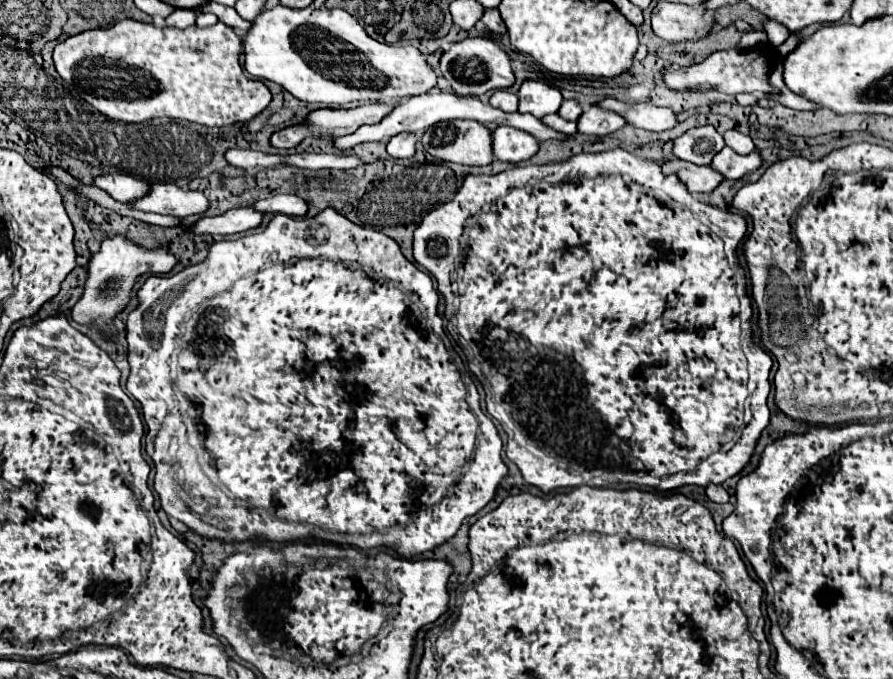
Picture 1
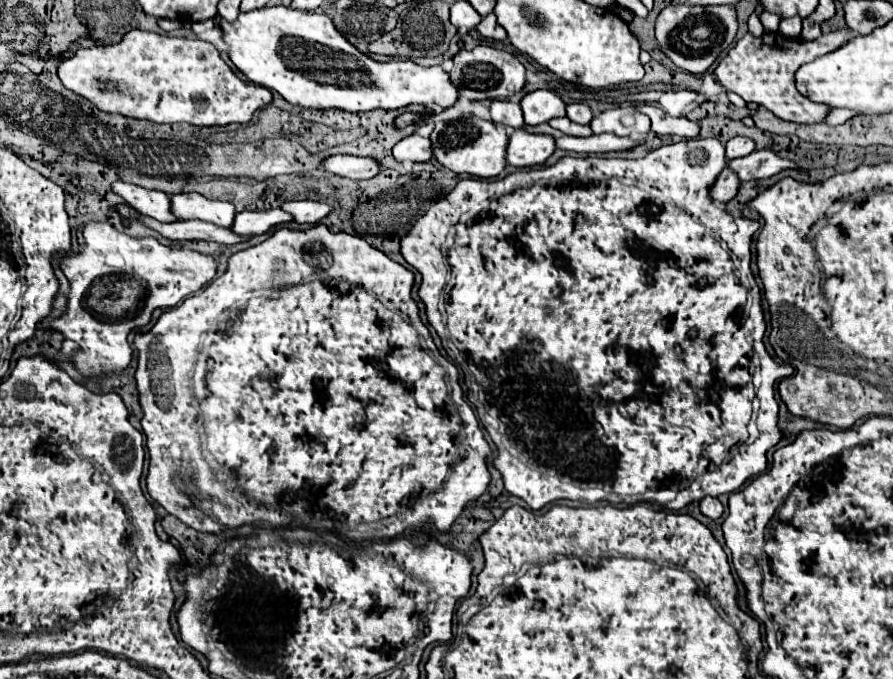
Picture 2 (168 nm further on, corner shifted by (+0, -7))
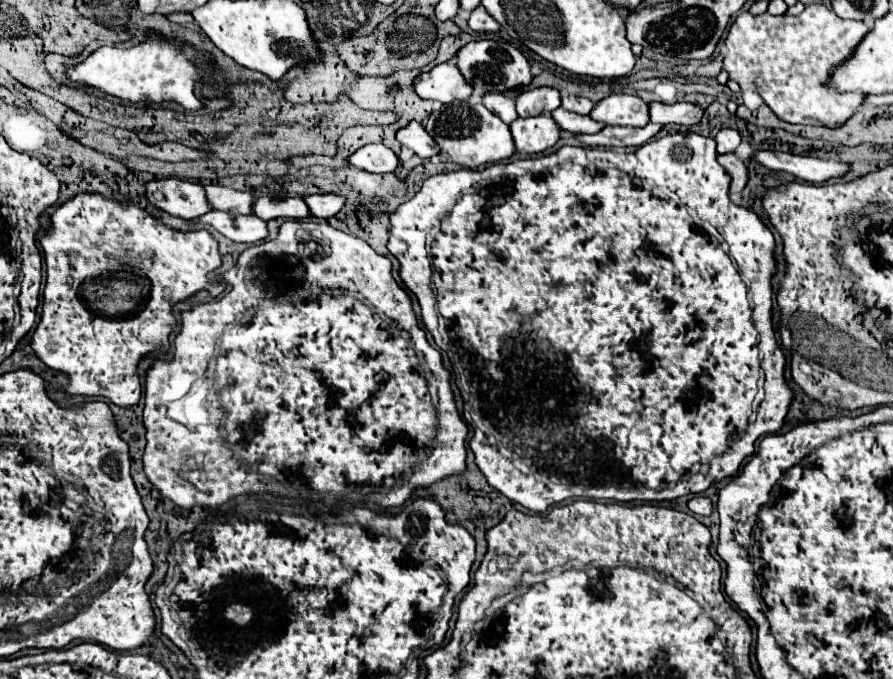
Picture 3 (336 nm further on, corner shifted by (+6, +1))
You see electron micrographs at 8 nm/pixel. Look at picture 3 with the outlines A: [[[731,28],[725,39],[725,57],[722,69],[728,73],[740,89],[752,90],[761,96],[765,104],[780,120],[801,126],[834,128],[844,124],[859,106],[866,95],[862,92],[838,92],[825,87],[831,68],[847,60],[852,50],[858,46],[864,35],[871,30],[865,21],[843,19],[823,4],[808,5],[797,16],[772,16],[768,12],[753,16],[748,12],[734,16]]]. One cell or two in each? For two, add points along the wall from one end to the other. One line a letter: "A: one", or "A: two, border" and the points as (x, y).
A: one

